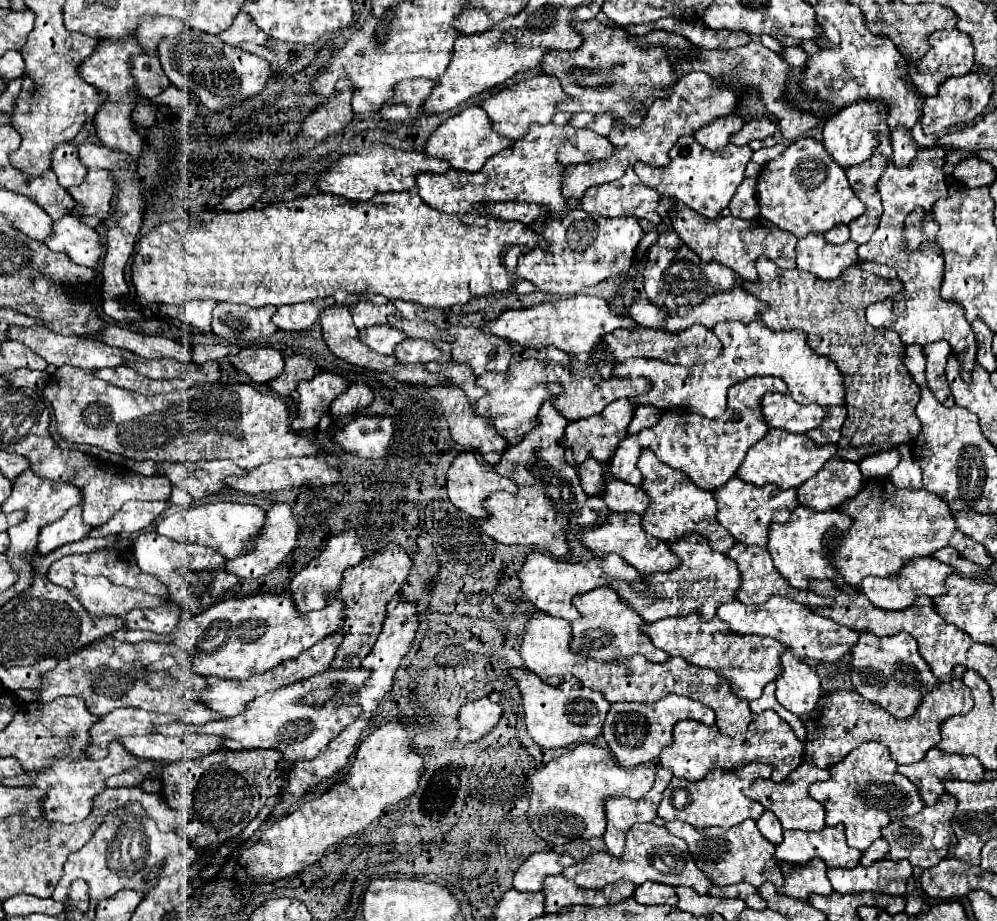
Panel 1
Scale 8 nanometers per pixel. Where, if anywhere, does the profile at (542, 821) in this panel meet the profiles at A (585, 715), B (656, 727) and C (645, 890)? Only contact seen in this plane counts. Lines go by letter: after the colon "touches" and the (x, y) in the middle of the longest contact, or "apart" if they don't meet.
A: touches (581, 743)
B: touches (624, 766)
C: apart

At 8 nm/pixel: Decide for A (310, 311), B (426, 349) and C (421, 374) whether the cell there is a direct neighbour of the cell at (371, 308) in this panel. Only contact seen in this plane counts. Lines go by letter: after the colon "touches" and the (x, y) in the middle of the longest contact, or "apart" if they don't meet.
A: apart
B: apart
C: touches (353, 320)

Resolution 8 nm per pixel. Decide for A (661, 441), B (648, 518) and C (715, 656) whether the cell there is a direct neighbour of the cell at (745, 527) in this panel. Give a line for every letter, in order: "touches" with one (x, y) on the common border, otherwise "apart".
A: touches (723, 484)
B: touches (718, 520)
C: apart

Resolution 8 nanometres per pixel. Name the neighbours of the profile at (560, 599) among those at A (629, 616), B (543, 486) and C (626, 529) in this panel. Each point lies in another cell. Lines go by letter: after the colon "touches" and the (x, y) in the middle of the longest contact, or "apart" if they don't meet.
A: touches (579, 594)
B: touches (559, 556)
C: touches (621, 558)

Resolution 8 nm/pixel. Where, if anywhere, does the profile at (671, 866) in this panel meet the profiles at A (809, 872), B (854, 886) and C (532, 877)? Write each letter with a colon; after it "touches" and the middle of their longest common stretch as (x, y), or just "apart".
A: apart
B: apart
C: touches (568, 866)

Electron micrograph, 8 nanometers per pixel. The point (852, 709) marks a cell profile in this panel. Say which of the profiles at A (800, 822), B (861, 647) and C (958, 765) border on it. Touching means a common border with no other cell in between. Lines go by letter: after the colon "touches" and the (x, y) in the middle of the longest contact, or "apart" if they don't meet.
A: touches (816, 766)
B: touches (887, 710)
C: touches (917, 760)

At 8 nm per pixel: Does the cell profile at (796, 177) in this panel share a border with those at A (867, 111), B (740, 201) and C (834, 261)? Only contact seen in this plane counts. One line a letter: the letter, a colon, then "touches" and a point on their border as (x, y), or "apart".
A: touches (831, 156)
B: touches (755, 197)
C: touches (810, 233)

